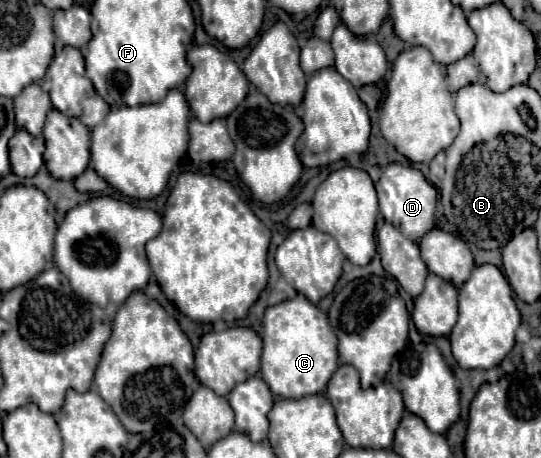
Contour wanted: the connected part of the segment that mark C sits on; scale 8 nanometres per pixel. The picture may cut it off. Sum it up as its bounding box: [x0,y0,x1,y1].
[261,295,337,399]

